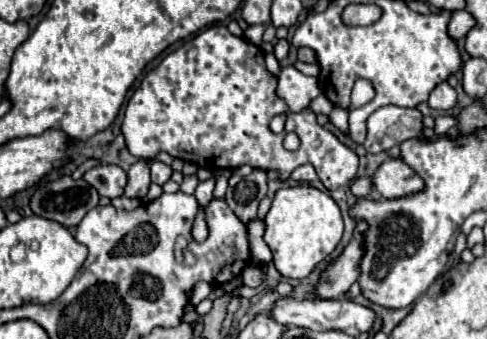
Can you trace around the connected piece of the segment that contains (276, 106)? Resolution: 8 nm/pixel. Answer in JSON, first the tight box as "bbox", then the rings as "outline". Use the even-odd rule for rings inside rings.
{"bbox":[121,25,359,191],"outline":[[[211,25],[197,33],[193,39],[185,41],[179,49],[171,51],[153,71],[143,77],[127,103],[121,131],[131,155],[145,161],[151,161],[159,151],[165,151],[181,161],[195,163],[197,167],[205,165],[209,169],[237,169],[241,165],[251,165],[263,171],[277,171],[277,181],[287,181],[293,169],[311,163],[321,183],[329,191],[349,185],[357,175],[359,157],[329,129],[321,127],[317,123],[317,115],[311,109],[289,113],[285,131],[273,135],[269,129],[269,121],[273,115],[285,111],[287,103],[277,97],[277,75],[273,75],[265,67],[263,51],[257,45],[249,43],[245,37],[235,37],[233,33],[229,33],[225,25]],[[287,133],[297,133],[297,137],[301,139],[297,151],[287,151],[283,147],[283,139]]]}

